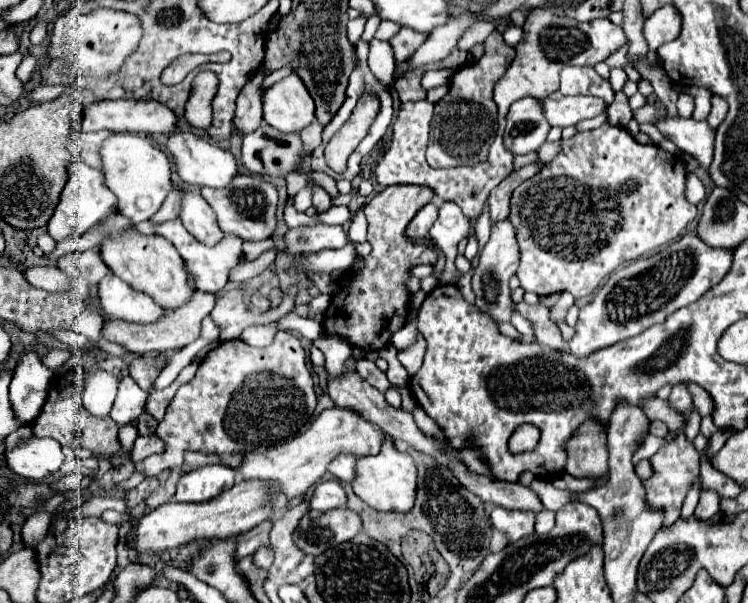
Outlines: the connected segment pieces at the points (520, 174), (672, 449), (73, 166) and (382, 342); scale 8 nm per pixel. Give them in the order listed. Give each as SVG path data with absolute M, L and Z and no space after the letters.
M531 163L521 167L519 171L513 171L509 177L505 177L489 195L489 205L491 205L491 225L493 221L503 221L509 215L509 197L513 193L513 189L523 183L525 179L533 177L537 171L541 169L539 163Z
M679 433L673 443L663 447L661 451L657 451L649 461L651 461L651 467L653 467L653 475L643 481L647 501L653 509L661 509L663 527L669 527L679 519L681 505L683 505L683 499L687 495L687 489L691 487L691 483L699 475L699 453L695 451L693 443L689 443L685 439L685 435Z
M71 159L67 165L67 173L69 179L61 191L61 201L59 207L55 209L53 217L47 223L49 235L59 243L67 237L73 235L81 235L85 233L95 221L99 221L101 217L113 213L113 209L117 207L117 197L103 185L103 173L99 169L93 169L89 165L85 165L79 159Z
M393 185L367 201L367 241L373 249L363 259L363 267L357 271L349 271L349 275L339 283L339 289L333 293L333 297L341 297L341 305L333 303L331 309L325 313L325 335L337 335L349 345L363 351L379 351L385 349L393 333L405 325L409 313L407 281L411 277L411 267L437 263L435 247L413 243L407 237L409 221L421 207L431 201L431 197L433 191L429 187Z

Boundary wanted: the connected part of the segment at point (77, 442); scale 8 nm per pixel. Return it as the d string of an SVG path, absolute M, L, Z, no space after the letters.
M81 369L71 371L71 377L57 379L49 389L49 397L47 397L45 405L41 407L41 413L39 413L37 421L33 421L33 425L31 425L33 435L37 435L37 437L53 437L67 451L85 447L85 449L91 449L91 451L95 451L99 455L117 455L121 451L117 423L111 417L97 419L97 417L89 415L87 409L83 407L81 391L83 391L83 371Z

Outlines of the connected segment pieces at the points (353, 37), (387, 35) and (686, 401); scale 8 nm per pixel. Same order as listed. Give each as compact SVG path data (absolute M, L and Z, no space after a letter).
M357 17L357 19L351 19L351 21L349 21L349 27L347 27L347 29L349 29L349 35L347 35L347 37L349 37L351 43L355 43L355 41L361 37L363 27L365 27L365 21L367 21L365 17Z
M383 21L383 23L381 23L381 29L377 29L375 37L377 37L377 39L391 39L391 37L395 37L395 35L399 33L399 29L401 29L401 25L395 23L395 29L393 29L393 25L391 25L389 21Z
M683 383L673 387L673 391L671 391L671 395L669 395L667 401L669 401L669 407L675 409L677 413L685 413L689 407L693 407L693 405L691 405L691 395L689 395L689 391L685 389Z

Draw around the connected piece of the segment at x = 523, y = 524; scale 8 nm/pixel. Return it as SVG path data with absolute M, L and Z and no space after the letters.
M495 507L491 511L491 521L495 529L507 535L507 543L513 543L521 537L529 537L529 533L535 531L535 515L533 513L523 513L523 511L509 511Z

